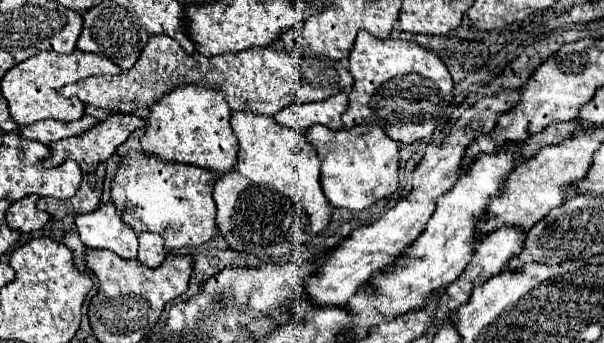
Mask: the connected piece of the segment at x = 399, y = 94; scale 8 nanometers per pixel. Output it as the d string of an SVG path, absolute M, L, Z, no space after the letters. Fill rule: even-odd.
M361 30L349 62L355 84L349 92L349 108L343 114L345 128L355 124L377 124L399 144L413 144L433 134L435 126L451 104L453 90L451 74L441 58L417 42L391 38L379 40Z

